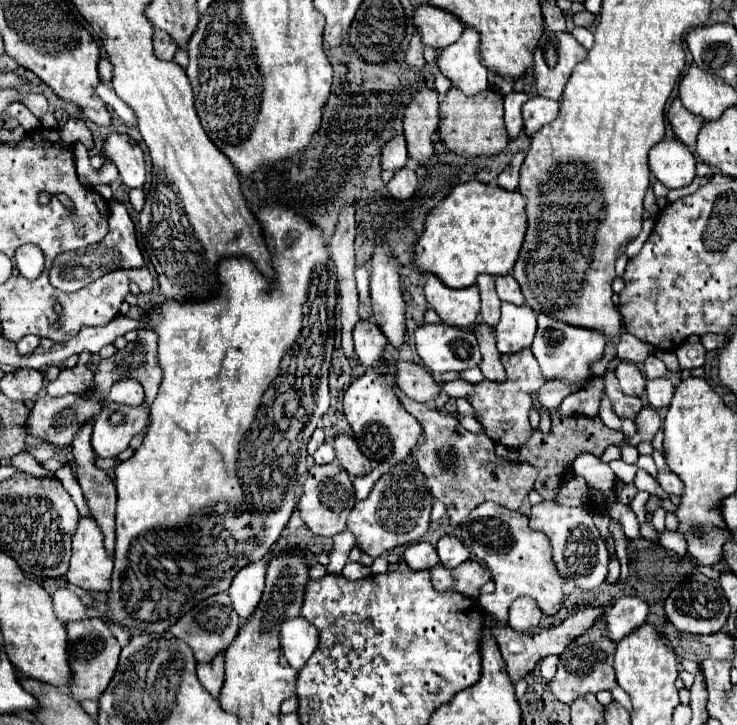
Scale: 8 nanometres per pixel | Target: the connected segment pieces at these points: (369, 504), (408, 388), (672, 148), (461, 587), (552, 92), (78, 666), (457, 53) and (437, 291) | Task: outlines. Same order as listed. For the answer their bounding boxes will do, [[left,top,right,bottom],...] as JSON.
[[347,463,431,559],[397,361,443,403],[649,139,695,187],[429,561,491,599],[533,31,585,101],[67,617,121,701],[437,27,487,95],[425,275,481,329]]

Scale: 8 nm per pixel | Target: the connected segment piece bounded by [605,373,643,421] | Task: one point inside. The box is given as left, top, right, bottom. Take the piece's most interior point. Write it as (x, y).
(625, 407)

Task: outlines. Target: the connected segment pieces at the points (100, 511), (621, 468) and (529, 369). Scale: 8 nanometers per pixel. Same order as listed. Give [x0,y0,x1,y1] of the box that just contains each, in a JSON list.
[[73,423,115,551],[609,461,637,483],[469,349,545,449]]

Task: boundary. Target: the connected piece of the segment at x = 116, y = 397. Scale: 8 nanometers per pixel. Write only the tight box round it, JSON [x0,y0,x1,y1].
[109,379,143,407]

